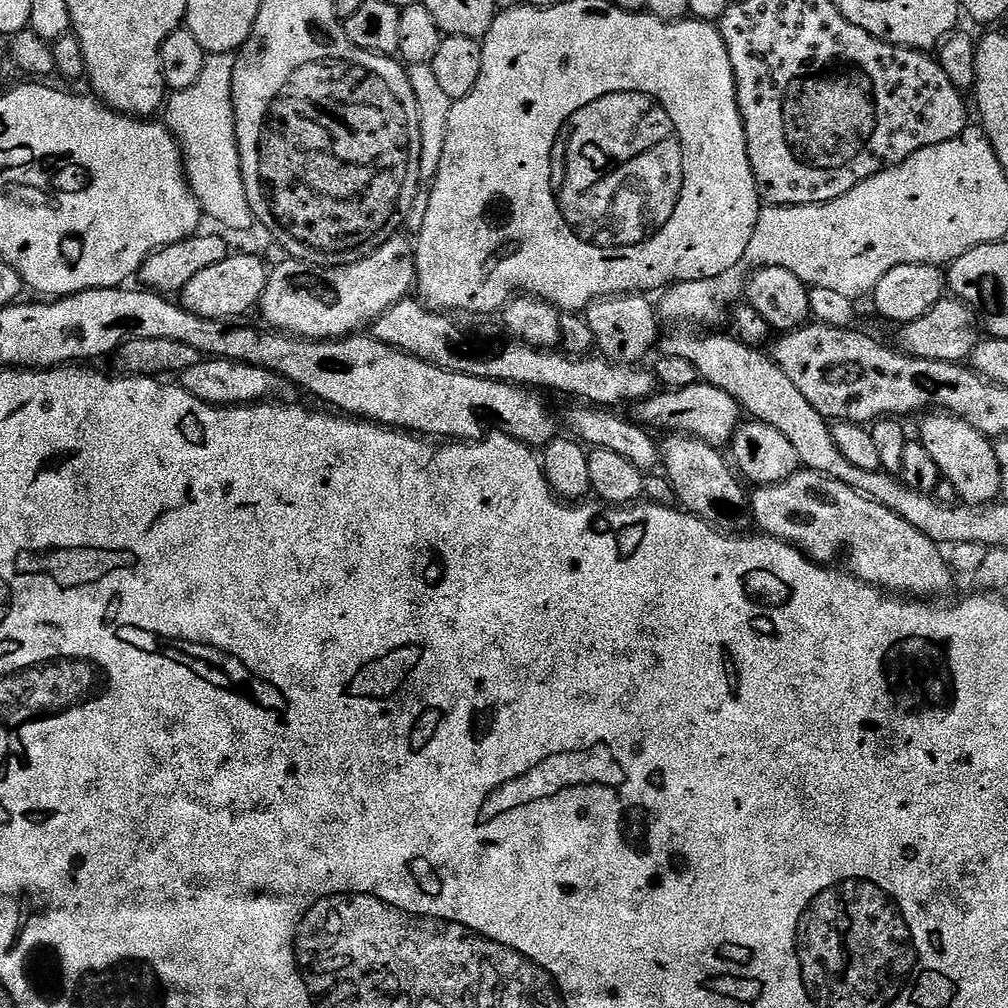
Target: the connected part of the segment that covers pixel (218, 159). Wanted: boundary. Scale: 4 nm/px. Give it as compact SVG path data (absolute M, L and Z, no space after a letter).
M226 52L205 55L198 82L167 97L162 108L162 123L180 145L184 175L200 204L201 213L232 232L244 232L254 224L254 217L246 198L236 145L236 119L232 105L235 65L235 55Z

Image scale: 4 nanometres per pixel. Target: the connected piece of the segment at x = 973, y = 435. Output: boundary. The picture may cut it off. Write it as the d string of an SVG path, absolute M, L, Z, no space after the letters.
M928 414L920 422L919 442L938 464L941 477L954 486L957 497L968 506L993 503L1001 495L1002 482L993 441L958 416Z

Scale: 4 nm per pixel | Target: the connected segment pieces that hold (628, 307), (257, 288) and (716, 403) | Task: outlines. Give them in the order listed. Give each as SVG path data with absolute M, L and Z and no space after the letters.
M629 294L627 296L613 296L597 300L588 305L586 319L590 330L596 339L596 348L603 359L610 360L614 364L639 365L640 360L651 348L658 344L658 312L647 295Z
M235 254L195 274L179 293L181 307L199 317L215 320L234 320L253 309L268 282L268 268L254 254Z
M697 382L685 388L674 388L659 391L648 400L641 400L635 405L635 423L649 429L661 428L664 434L696 436L697 439L713 448L723 449L731 445L732 437L742 423L742 409L726 390L718 390L714 386Z

